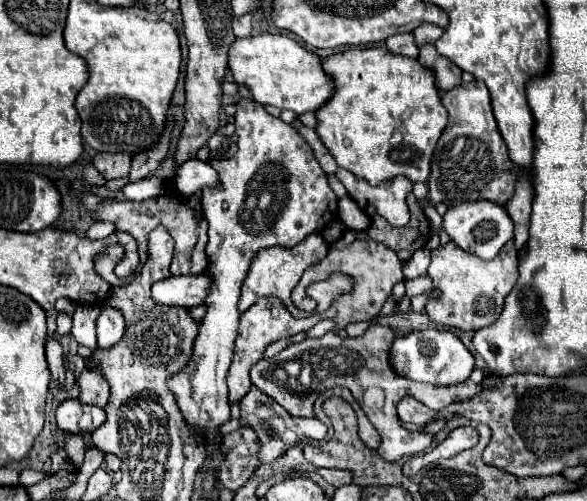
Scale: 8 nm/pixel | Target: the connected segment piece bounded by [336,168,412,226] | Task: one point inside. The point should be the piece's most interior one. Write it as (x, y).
(388, 200)

